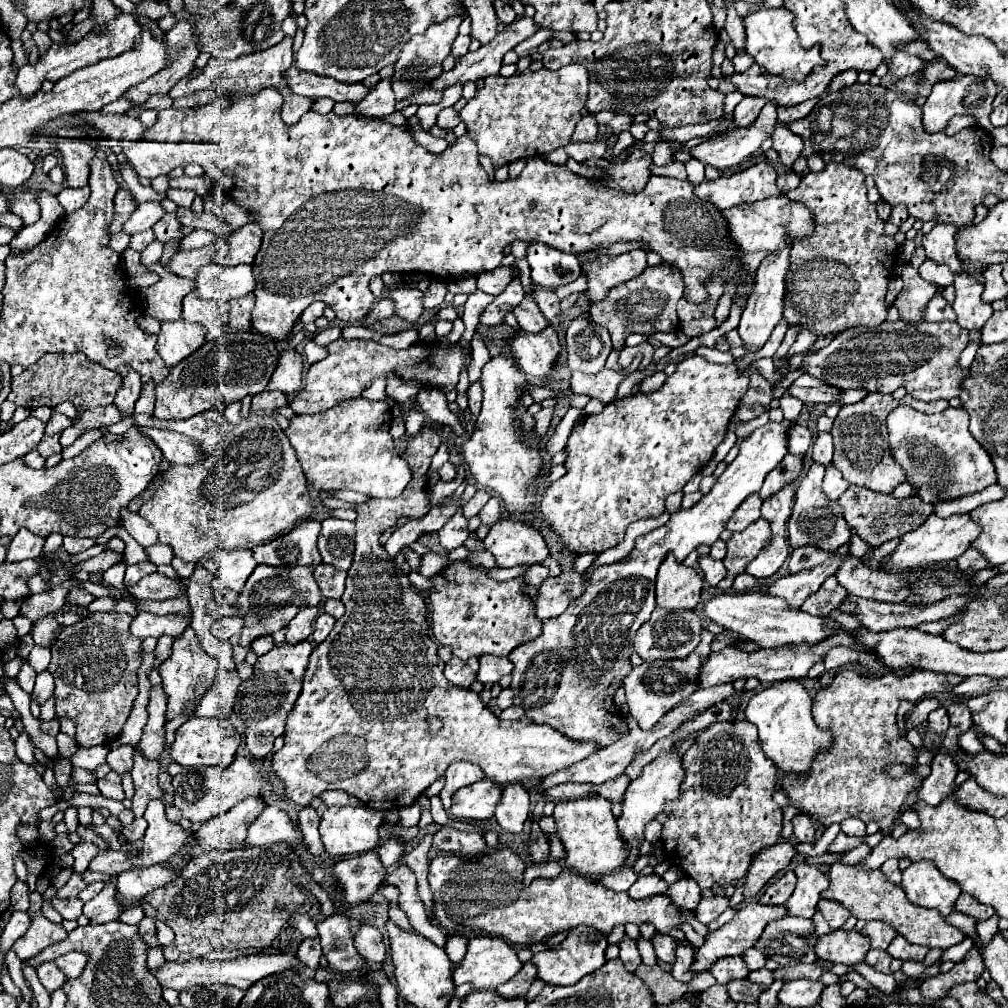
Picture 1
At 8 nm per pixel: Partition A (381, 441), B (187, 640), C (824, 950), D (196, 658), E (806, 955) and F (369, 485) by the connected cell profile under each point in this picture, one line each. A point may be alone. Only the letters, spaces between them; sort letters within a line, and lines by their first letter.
A F
B D
C
E

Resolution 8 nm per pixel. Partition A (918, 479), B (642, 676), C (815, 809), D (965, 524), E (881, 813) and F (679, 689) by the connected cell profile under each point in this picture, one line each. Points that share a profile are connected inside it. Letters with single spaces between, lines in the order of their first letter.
A
B F
C E
D

